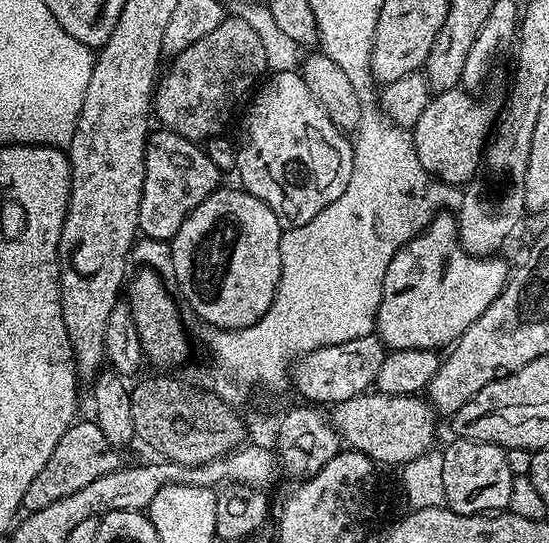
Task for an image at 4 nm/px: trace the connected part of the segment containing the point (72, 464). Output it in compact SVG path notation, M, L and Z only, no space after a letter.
M78 420L66 431L63 439L59 439L59 444L55 446L51 459L47 459L43 471L39 471L39 475L35 475L35 480L27 487L27 495L23 495L23 506L29 513L39 511L51 503L59 503L59 499L75 495L75 491L87 487L87 483L94 482L96 477L122 467L123 459L117 454L120 452L110 441L99 436L96 420L88 420Z

